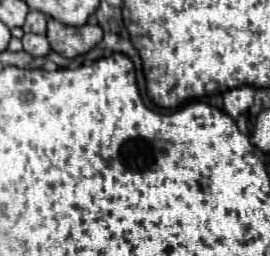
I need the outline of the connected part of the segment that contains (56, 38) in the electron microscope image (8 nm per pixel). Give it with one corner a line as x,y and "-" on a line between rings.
51,18
47,22
47,38
55,52
59,52
65,58
75,58
95,48
103,38
103,30
91,24
73,28

